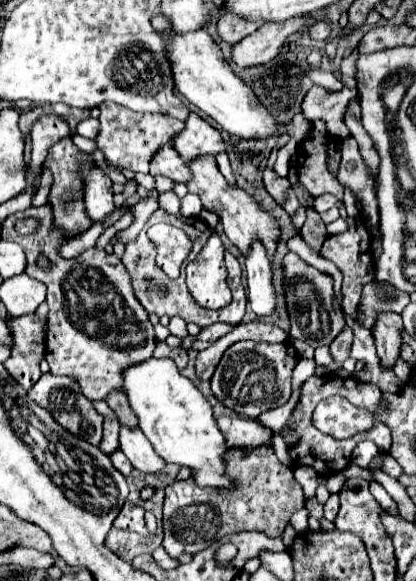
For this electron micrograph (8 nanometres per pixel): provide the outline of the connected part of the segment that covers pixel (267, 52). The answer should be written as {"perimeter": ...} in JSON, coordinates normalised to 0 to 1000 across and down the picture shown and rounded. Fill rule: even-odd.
{"perimeter":[[[714,29],[680,40],[637,40],[613,57],[594,60],[589,67],[560,77],[555,102],[575,119],[637,112],[671,95],[680,71],[700,57],[714,57],[743,46],[743,40],[748,40],[748,29]]]}

